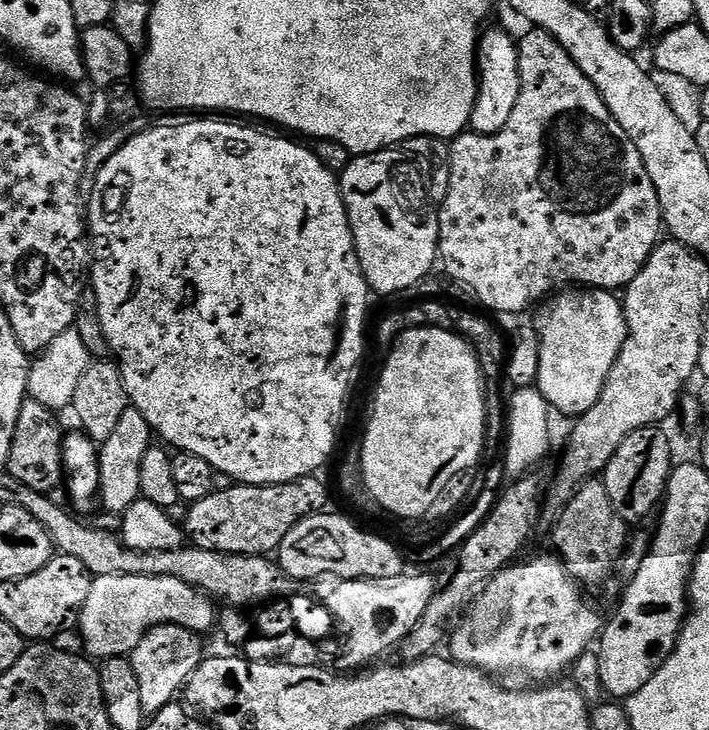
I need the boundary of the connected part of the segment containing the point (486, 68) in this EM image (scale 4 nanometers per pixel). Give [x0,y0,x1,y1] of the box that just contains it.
[470,28,520,136]

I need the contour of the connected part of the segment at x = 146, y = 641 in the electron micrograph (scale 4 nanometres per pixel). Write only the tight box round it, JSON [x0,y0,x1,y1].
[130,624,206,714]

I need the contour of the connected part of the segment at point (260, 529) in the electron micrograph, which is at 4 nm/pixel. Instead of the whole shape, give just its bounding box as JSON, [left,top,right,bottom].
[182,475,328,556]

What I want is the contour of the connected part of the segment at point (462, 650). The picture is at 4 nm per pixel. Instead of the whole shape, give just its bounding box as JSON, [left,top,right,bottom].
[446,554,602,682]

